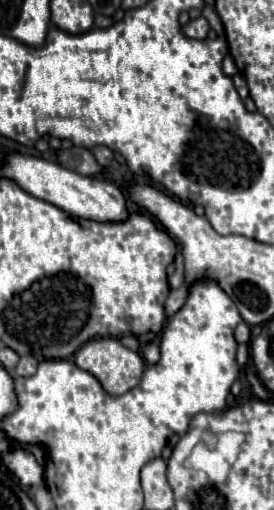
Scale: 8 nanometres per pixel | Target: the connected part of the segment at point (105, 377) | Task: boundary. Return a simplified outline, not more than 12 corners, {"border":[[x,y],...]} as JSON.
{"border":[[112,337],[84,343],[72,359],[110,395],[140,383],[140,353]]}

